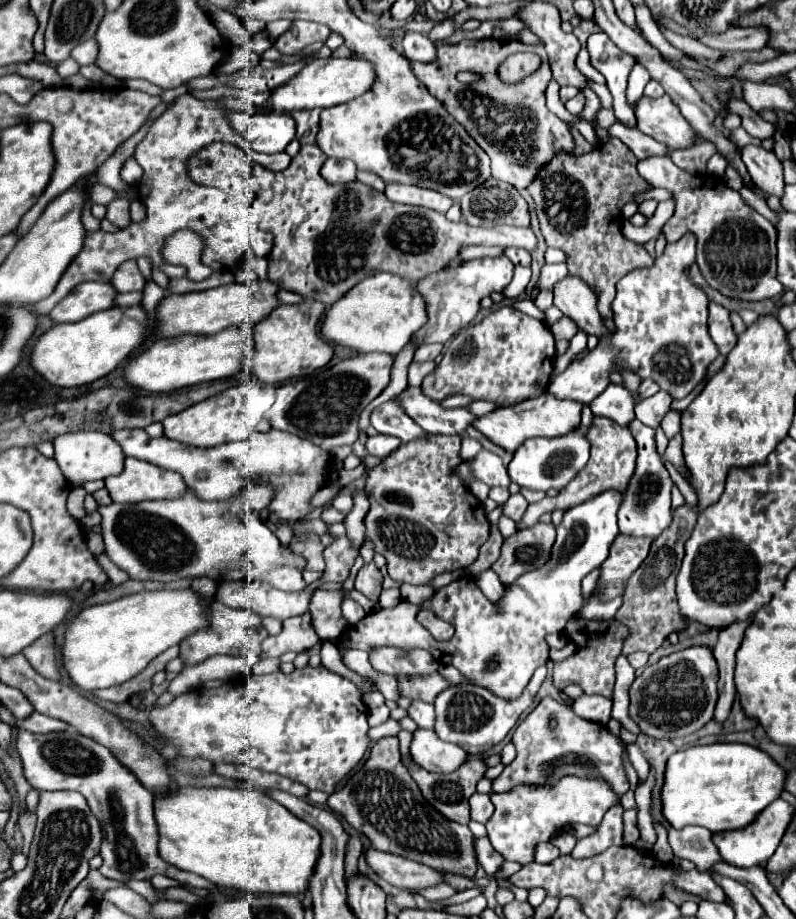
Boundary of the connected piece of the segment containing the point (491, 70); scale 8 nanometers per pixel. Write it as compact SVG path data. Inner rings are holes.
M462 39L456 45L438 41L436 49L438 57L434 59L434 63L410 61L414 75L438 101L442 101L450 115L486 151L492 161L492 177L506 181L516 189L528 189L538 171L562 151L560 147L556 147L556 139L552 133L552 125L558 121L558 117L552 115L544 103L544 91L548 87L548 81L552 79L544 47L536 45L536 53L542 57L540 69L524 79L528 83L520 81L514 87L504 87L498 81L496 67L504 57L512 53L534 51L532 45L524 45L514 39ZM460 71L476 73L480 75L480 79L474 83L460 83L456 79Z

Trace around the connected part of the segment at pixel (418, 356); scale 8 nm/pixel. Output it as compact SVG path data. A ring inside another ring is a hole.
M434 343L434 345L420 345L414 353L414 361L434 361L442 351L442 345L440 343Z

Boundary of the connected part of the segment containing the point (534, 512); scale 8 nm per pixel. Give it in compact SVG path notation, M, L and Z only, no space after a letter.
M594 417L590 431L586 433L586 439L590 439L590 459L586 463L586 467L564 487L560 489L560 493L556 497L544 497L538 503L532 503L524 515L524 525L530 527L534 523L538 523L540 515L544 513L554 513L558 509L568 511L570 507L576 507L578 503L584 503L586 499L592 499L594 495L602 493L602 491L618 491L622 495L622 491L626 489L626 483L630 481L630 475L634 475L634 467L636 467L636 443L632 433L614 423L612 419L604 419L604 417Z

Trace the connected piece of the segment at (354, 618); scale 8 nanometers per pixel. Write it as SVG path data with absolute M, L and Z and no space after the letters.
M344 599L342 601L342 615L344 615L344 619L350 623L350 625L354 625L354 623L358 623L366 613L362 611L362 607L354 601L354 599Z

